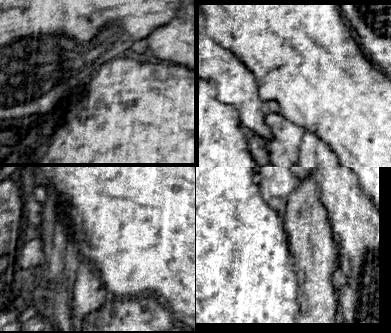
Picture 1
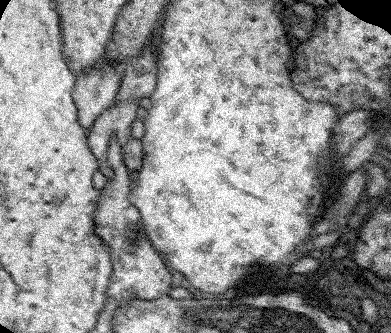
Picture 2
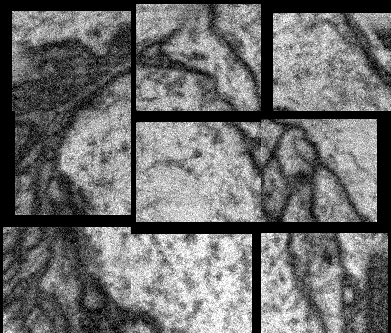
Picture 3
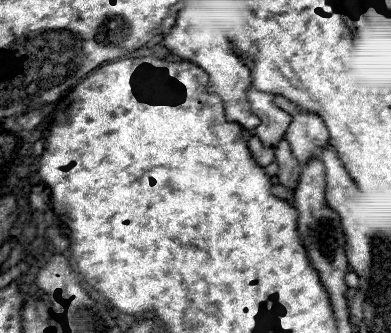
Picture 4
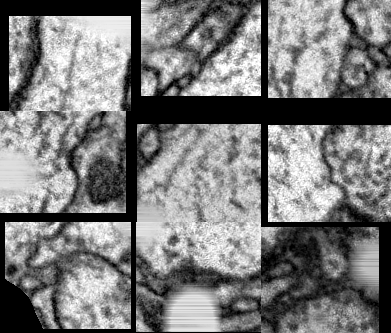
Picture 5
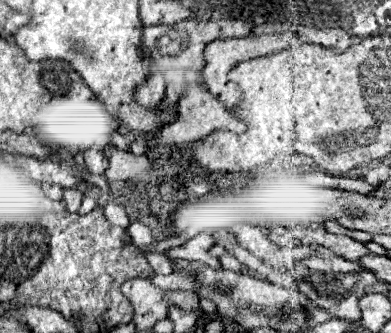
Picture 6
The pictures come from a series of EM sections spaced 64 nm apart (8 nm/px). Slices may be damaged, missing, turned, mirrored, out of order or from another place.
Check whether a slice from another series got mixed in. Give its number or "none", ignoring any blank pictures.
6

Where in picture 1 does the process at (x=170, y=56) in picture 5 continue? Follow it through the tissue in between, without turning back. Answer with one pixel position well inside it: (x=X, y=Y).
(x=283, y=149)

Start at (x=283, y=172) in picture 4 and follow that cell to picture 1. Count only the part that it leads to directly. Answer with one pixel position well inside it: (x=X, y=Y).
(x=277, y=181)

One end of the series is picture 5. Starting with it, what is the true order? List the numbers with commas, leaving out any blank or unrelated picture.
5, 2, 1, 3, 4

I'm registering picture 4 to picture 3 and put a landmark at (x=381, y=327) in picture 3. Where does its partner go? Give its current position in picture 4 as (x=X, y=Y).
(x=385, y=316)

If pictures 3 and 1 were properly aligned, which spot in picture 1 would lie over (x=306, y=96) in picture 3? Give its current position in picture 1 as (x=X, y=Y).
(x=297, y=88)

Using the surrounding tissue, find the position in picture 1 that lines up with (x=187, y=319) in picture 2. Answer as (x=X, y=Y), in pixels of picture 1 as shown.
(x=113, y=33)

